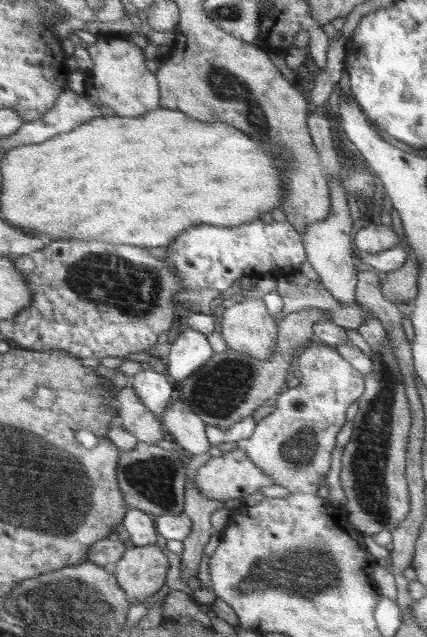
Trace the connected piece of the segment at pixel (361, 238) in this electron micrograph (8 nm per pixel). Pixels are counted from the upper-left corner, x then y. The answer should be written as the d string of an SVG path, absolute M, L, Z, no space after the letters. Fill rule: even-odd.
M374 223L363 226L357 233L353 234L353 241L357 251L368 254L379 253L398 244L397 235L391 226Z

